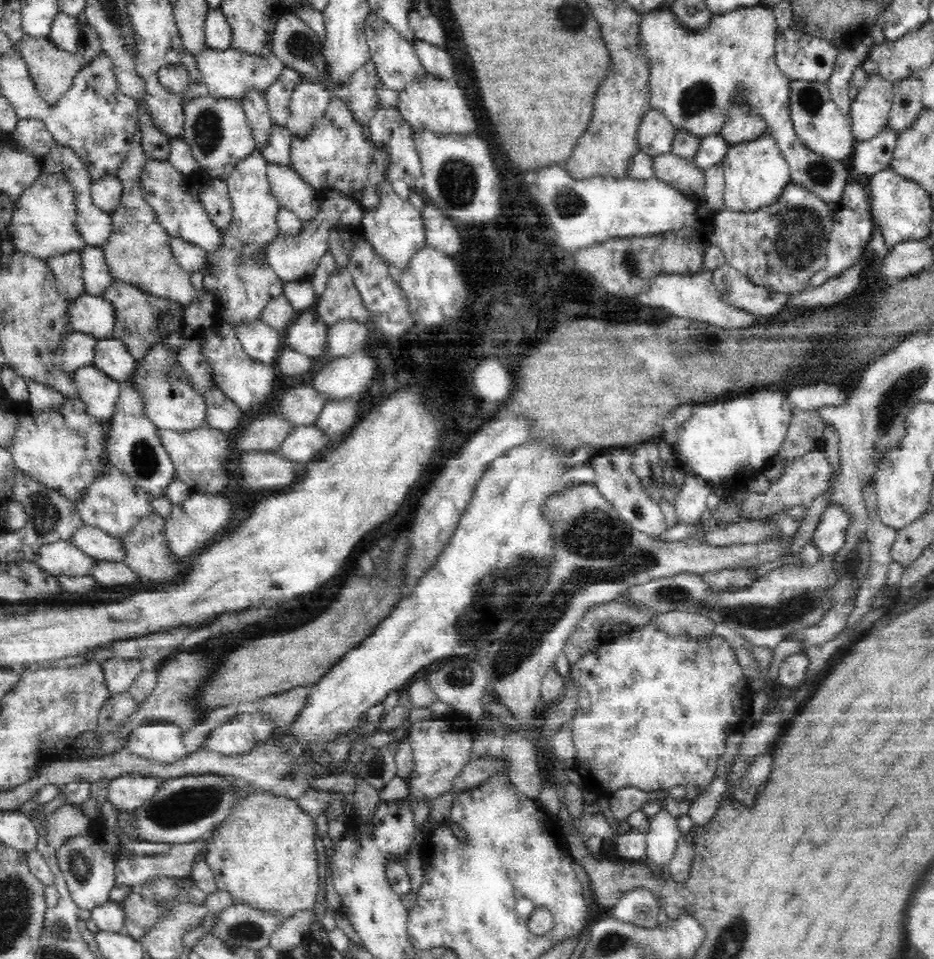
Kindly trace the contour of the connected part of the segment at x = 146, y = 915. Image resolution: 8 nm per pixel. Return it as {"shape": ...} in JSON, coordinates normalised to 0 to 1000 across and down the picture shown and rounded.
{"shape":[[[137,930],[124,941],[131,951],[131,971],[148,978],[166,957],[166,947],[148,930]]]}

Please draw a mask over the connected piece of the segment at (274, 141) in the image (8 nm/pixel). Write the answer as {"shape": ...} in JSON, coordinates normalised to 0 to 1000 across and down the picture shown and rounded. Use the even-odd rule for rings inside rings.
{"shape":[[[290,126],[289,131],[285,133],[285,144],[278,150],[273,148],[272,154],[286,169],[310,171],[308,146],[310,146],[310,136]]]}

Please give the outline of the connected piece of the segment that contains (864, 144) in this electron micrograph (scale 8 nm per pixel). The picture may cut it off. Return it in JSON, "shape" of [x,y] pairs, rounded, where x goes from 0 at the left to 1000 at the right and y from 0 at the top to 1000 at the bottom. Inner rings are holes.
{"shape":[[[944,136],[929,146],[919,147],[912,158],[912,180],[935,182],[950,176],[953,158],[957,154],[959,141]]]}

